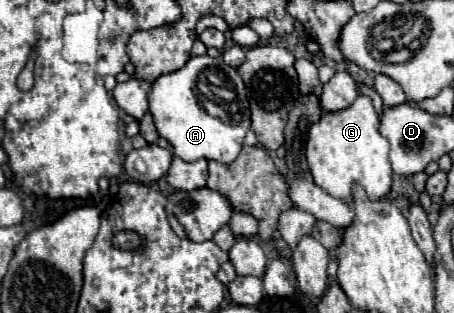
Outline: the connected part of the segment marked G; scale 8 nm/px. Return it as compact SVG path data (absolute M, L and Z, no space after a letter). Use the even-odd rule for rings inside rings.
M359 95L345 111L329 113L321 117L317 125L311 125L307 139L307 163L313 181L337 199L353 201L353 185L361 185L371 201L379 201L389 193L389 141L379 133L379 115L375 113L369 97Z

